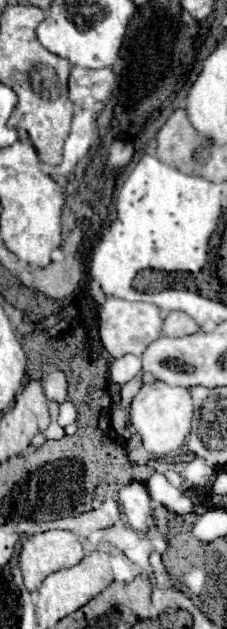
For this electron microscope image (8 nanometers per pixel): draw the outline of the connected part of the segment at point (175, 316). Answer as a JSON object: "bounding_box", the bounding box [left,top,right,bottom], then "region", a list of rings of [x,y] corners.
{"bounding_box":[164,312,200,336],"region":[[[168,312],[164,318],[164,334],[166,336],[186,336],[198,332],[200,326],[184,312]]]}

